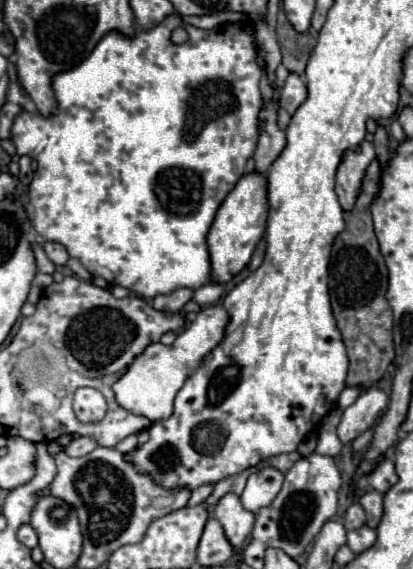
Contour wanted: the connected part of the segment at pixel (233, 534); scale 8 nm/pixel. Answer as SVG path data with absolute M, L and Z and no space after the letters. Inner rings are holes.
M227 492L215 506L213 516L223 524L225 534L235 550L241 548L245 536L253 530L255 514L245 510L235 492Z

